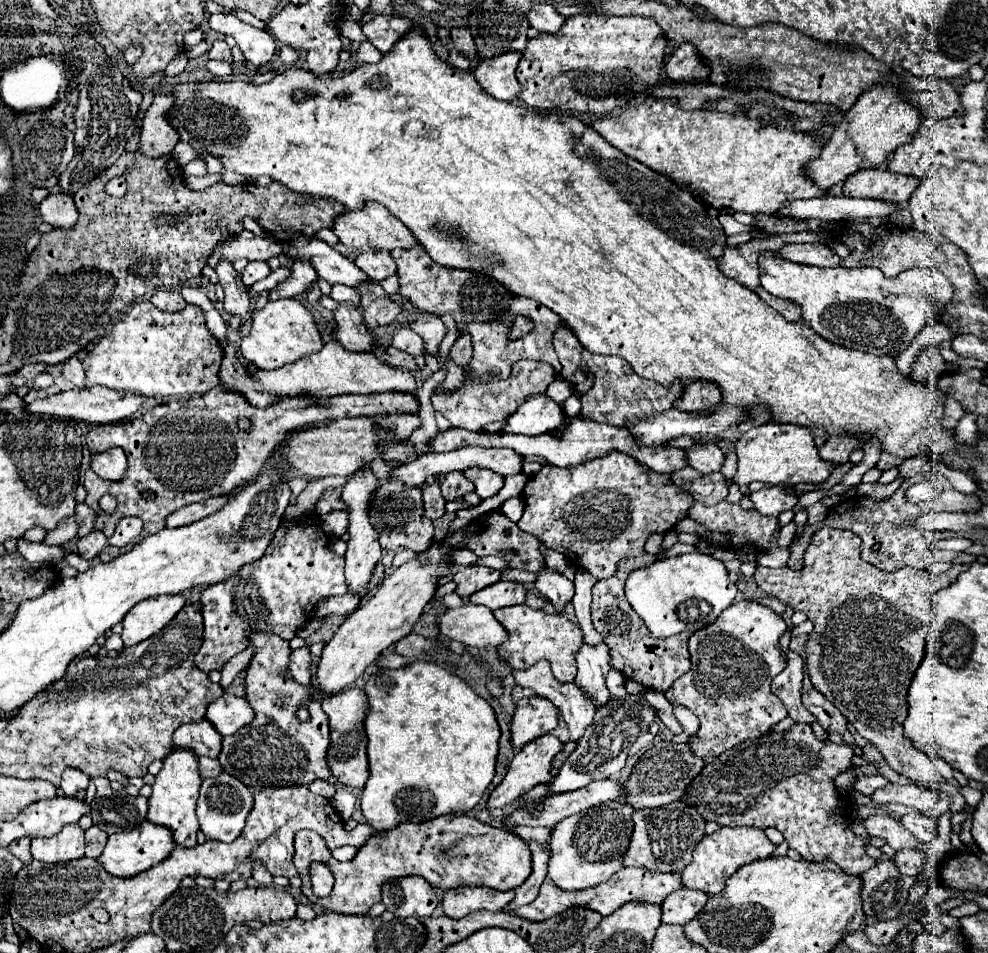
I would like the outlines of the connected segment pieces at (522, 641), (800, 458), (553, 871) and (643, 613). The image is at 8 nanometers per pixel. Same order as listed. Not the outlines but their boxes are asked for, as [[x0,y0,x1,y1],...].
[[494,604,582,684],[732,424,834,486],[548,800,632,890],[626,554,736,638]]

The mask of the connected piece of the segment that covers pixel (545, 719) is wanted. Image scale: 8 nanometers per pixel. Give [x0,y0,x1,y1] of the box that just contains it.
[510,696,558,752]

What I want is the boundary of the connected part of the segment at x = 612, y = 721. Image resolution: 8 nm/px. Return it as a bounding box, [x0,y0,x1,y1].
[548,696,656,796]

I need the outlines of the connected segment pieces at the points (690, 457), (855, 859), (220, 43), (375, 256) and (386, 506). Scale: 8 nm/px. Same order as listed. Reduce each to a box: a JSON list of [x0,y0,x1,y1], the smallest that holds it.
[[684,444,724,474],[682,724,876,876],[208,40,232,62],[354,248,396,282],[370,480,434,568]]

